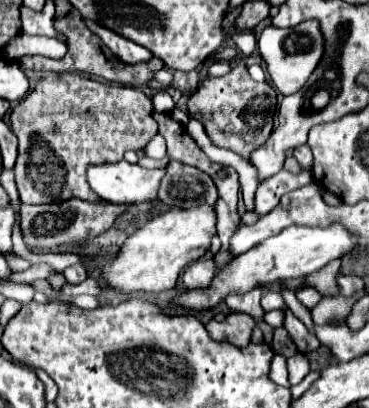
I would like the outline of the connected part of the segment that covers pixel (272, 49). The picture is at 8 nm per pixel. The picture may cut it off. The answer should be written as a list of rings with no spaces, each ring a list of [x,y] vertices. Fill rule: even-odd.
[[[308,19],[292,29],[280,29],[280,27],[264,27],[264,31],[260,33],[260,55],[268,67],[268,73],[274,81],[274,85],[278,87],[278,91],[282,95],[292,95],[296,93],[300,87],[304,87],[304,83],[308,81],[310,73],[316,69],[316,65],[320,63],[322,55],[324,55],[324,35],[320,31],[320,23],[316,19]],[[294,45],[296,51],[288,53],[286,47]]]

